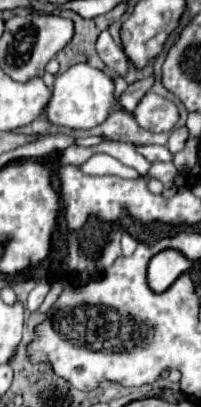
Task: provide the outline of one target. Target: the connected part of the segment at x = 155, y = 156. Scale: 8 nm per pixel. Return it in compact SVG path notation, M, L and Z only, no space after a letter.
M135 145L137 153L141 153L145 159L153 161L171 161L171 153L167 151L167 147L159 147L159 145Z

